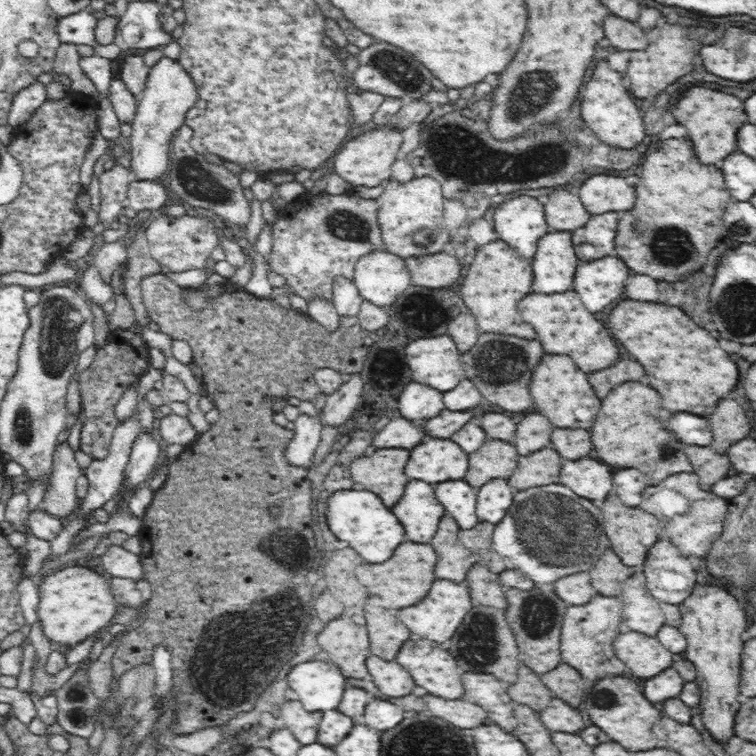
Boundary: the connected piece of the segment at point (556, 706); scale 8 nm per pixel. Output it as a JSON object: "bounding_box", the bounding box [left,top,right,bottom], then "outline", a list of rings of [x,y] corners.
{"bounding_box":[539,697,584,734],"outline":[[[553,697],[548,707],[539,713],[544,727],[550,732],[567,732],[574,734],[582,731],[584,718],[578,710],[557,697]]]}

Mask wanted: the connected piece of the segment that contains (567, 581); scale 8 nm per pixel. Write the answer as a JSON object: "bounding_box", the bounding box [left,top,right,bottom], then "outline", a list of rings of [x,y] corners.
{"bounding_box":[553,571,596,606],"outline":[[[589,571],[569,574],[553,582],[553,589],[568,606],[585,605],[596,594]]]}

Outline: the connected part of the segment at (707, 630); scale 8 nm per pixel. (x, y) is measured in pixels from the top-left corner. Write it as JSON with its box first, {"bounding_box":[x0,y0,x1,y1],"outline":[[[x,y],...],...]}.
{"bounding_box":[679,581,750,744],"outline":[[[704,581],[694,586],[693,593],[682,602],[683,614],[679,631],[686,637],[686,660],[695,666],[696,684],[700,687],[700,715],[704,727],[720,744],[728,744],[734,736],[734,722],[740,708],[742,632],[748,628],[750,611],[740,605],[728,590],[710,586]]]}

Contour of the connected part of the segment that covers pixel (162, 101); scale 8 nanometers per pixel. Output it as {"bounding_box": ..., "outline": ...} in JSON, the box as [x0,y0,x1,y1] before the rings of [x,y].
{"bounding_box":[129,56,196,181],"outline":[[[163,56],[150,67],[145,89],[138,97],[137,109],[133,118],[129,153],[132,156],[129,168],[136,174],[135,180],[158,181],[168,170],[172,150],[172,134],[184,125],[188,109],[196,102],[195,82],[177,60]]]}

